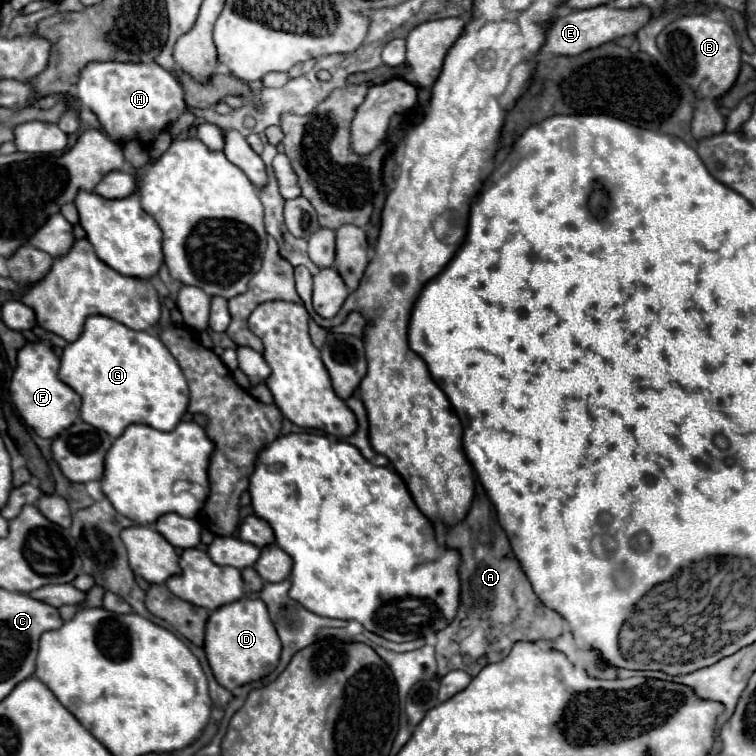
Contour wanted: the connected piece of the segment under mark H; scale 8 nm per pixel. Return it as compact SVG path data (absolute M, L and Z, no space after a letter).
M92 62L78 78L76 98L88 106L104 126L108 138L128 142L136 138L146 148L154 138L186 110L184 92L178 80L158 64L130 64L130 62Z

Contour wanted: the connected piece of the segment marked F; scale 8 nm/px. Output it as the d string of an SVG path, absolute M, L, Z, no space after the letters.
M36 340L20 348L16 360L18 360L18 366L10 382L10 398L20 418L40 438L56 438L56 434L60 434L64 428L68 428L74 422L82 406L80 396L58 378L60 356L54 352L50 340Z

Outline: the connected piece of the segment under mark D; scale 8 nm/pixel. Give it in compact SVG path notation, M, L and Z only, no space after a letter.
M236 600L214 610L206 622L204 652L208 656L212 674L220 686L234 690L272 672L280 658L280 638L268 618L268 610L260 600Z

